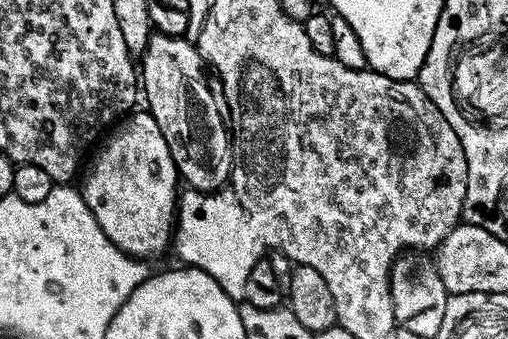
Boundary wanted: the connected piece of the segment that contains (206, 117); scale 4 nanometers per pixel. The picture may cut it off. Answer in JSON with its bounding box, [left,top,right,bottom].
[142,33,232,190]

